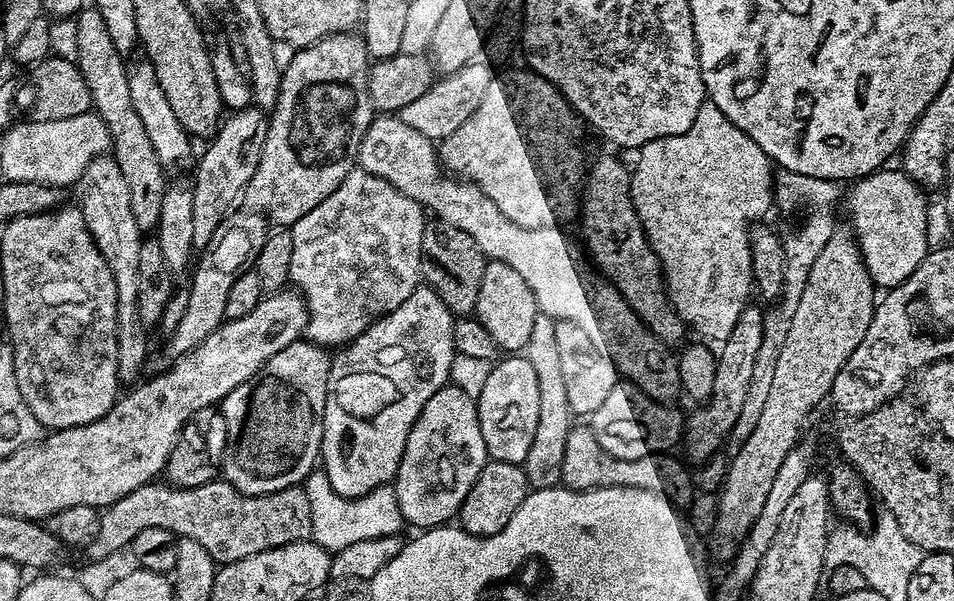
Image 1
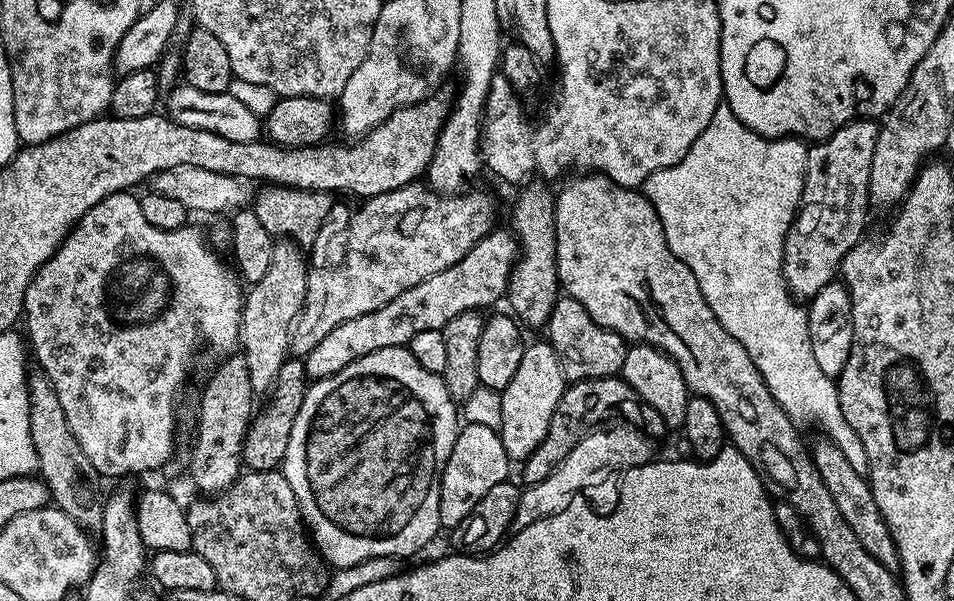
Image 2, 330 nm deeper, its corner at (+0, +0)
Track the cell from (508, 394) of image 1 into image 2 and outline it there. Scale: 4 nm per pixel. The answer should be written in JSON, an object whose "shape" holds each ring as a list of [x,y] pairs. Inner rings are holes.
{"shape":[[[547,342],[529,343],[522,354],[522,362],[518,362],[518,371],[514,373],[514,378],[510,378],[508,385],[500,392],[502,420],[498,431],[509,461],[523,462],[530,454],[534,454],[538,442],[542,442],[542,438],[546,438],[550,418],[554,418],[554,406],[558,406],[565,387],[566,381],[562,374],[562,366],[554,354],[552,345]]]}

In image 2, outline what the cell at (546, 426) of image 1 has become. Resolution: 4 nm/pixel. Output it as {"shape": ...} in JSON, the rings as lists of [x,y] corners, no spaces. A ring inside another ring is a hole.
{"shape":[[[528,182],[519,189],[520,197],[512,208],[511,231],[516,237],[518,255],[516,264],[512,268],[512,277],[508,279],[508,290],[506,293],[507,303],[512,303],[511,311],[515,319],[521,325],[529,324],[532,328],[543,329],[547,325],[550,314],[554,310],[558,297],[561,295],[560,279],[556,276],[556,201],[554,192],[544,182]]]}

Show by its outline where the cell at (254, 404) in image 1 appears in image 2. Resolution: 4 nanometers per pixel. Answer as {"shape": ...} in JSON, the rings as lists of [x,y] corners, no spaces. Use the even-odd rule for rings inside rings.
{"shape":[[[511,231],[489,232],[461,260],[454,262],[454,266],[418,282],[418,286],[410,286],[410,290],[398,294],[394,302],[386,302],[386,306],[378,306],[378,310],[370,314],[358,314],[358,318],[350,318],[350,322],[330,330],[304,357],[307,377],[315,382],[333,376],[350,366],[350,362],[374,354],[374,350],[405,347],[414,334],[422,334],[422,330],[447,329],[451,320],[459,321],[465,314],[475,313],[475,308],[488,308],[495,300],[503,301],[517,255],[518,245]]]}

